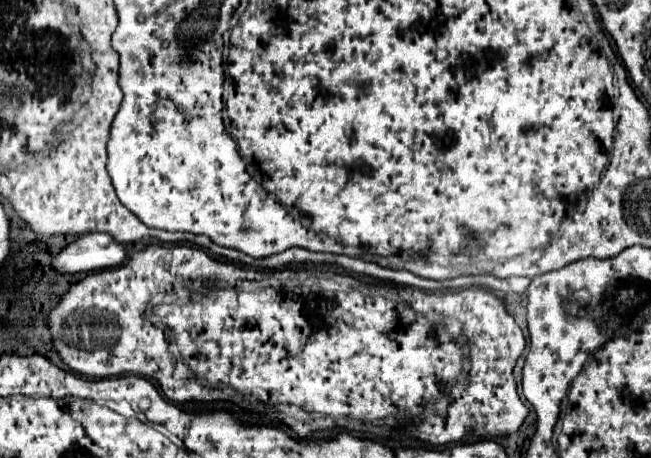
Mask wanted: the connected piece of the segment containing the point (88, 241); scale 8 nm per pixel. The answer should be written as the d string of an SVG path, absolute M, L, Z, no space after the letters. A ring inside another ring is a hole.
M83 234L69 246L65 246L59 254L53 256L51 266L59 274L79 274L79 272L95 272L101 268L117 266L125 260L125 248L109 234Z

